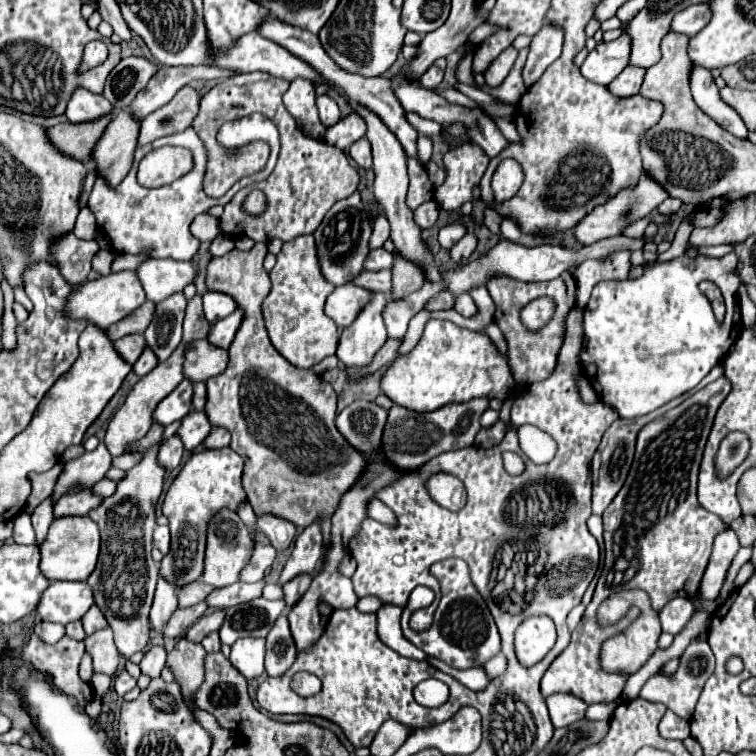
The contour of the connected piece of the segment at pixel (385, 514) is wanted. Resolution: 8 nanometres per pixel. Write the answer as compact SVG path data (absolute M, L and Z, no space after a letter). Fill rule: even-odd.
M374 498L374 502L370 502L370 506L366 506L366 512L368 512L368 516L374 518L374 520L386 522L386 524L390 524L390 526L396 524L394 512L392 512L386 504L382 504L380 500L376 500L376 498Z

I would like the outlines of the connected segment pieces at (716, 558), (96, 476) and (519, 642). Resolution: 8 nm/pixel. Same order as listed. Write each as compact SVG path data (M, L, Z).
M732 528L724 530L722 534L718 534L718 538L714 538L712 556L710 556L708 566L706 566L706 574L702 576L702 586L698 588L702 598L706 598L706 600L718 598L720 588L722 588L724 578L726 578L726 572L730 568L734 554L738 552L738 548L740 548L738 536Z
M100 442L96 450L92 452L84 452L82 456L70 460L64 466L64 472L58 478L58 484L54 488L54 502L72 486L94 486L100 478L104 478L104 474L108 472L112 464L112 456L106 450L106 444Z
M530 616L526 618L514 636L516 658L522 666L534 666L540 662L554 646L556 630L554 622L546 616Z

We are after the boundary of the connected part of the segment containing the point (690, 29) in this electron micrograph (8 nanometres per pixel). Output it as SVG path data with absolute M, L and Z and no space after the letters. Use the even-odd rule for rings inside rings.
M696 4L682 12L678 12L670 24L670 32L694 36L710 22L710 8L708 4Z

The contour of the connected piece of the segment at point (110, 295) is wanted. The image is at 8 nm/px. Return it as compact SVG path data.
M112 272L96 280L86 280L78 288L74 288L66 298L64 314L72 320L86 320L98 328L108 328L110 324L116 324L118 320L134 312L138 306L142 306L144 300L146 296L144 296L142 284L138 282L134 272Z

